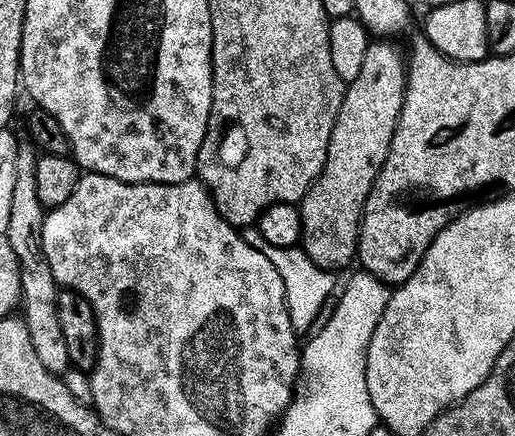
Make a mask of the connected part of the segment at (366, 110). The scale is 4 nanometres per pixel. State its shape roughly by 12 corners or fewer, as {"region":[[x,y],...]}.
{"region":[[370,42],[323,169],[299,246],[354,262],[365,202],[401,115],[407,59]]}

